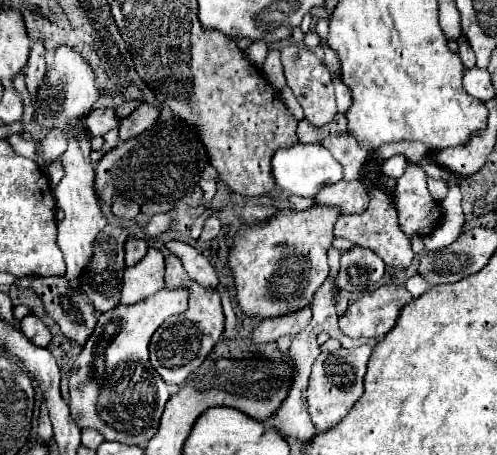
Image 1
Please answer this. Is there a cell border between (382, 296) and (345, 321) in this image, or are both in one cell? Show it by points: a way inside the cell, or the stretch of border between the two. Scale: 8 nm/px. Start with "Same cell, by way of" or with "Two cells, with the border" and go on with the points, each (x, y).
Same cell, by way of (350, 326)

